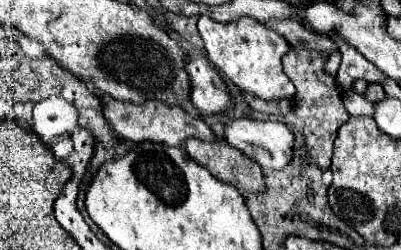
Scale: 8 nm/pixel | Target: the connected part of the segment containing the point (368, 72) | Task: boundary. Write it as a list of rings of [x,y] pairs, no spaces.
[[[337,34],[328,35],[338,47],[340,51],[344,53],[344,59],[342,59],[342,65],[338,69],[338,75],[336,75],[336,81],[338,85],[344,89],[344,91],[350,91],[354,81],[356,79],[366,79],[368,83],[382,83],[384,79],[384,73],[376,71],[376,67],[372,67],[372,63],[368,63],[354,47],[350,47],[348,43],[342,43],[342,39]]]

